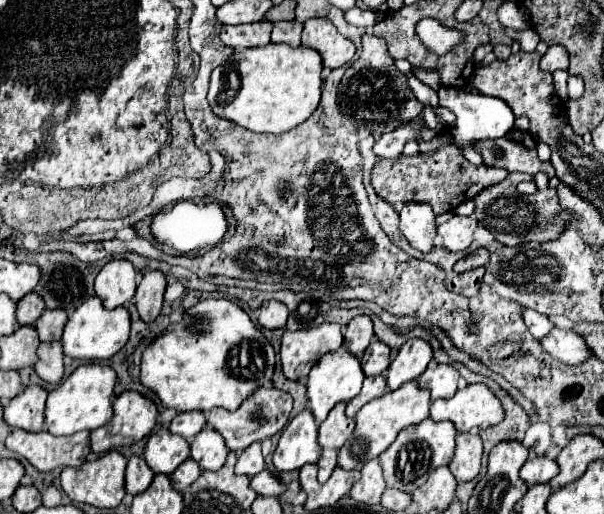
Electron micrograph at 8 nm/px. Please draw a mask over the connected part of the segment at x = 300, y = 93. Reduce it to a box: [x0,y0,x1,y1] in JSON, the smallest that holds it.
[209,43,321,133]

